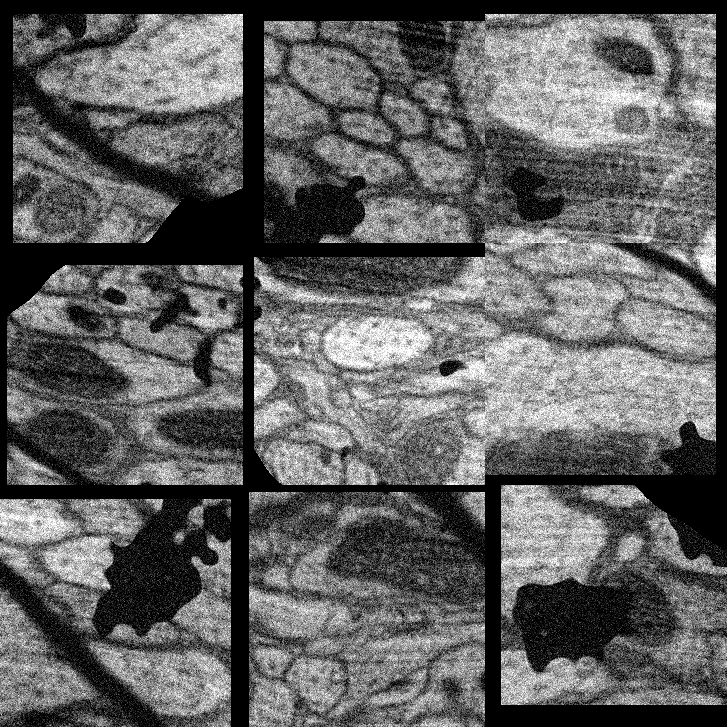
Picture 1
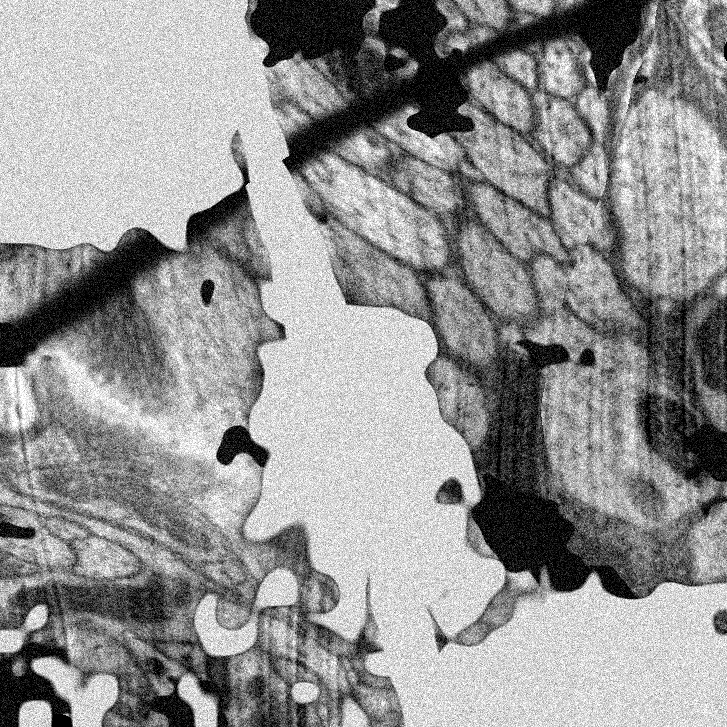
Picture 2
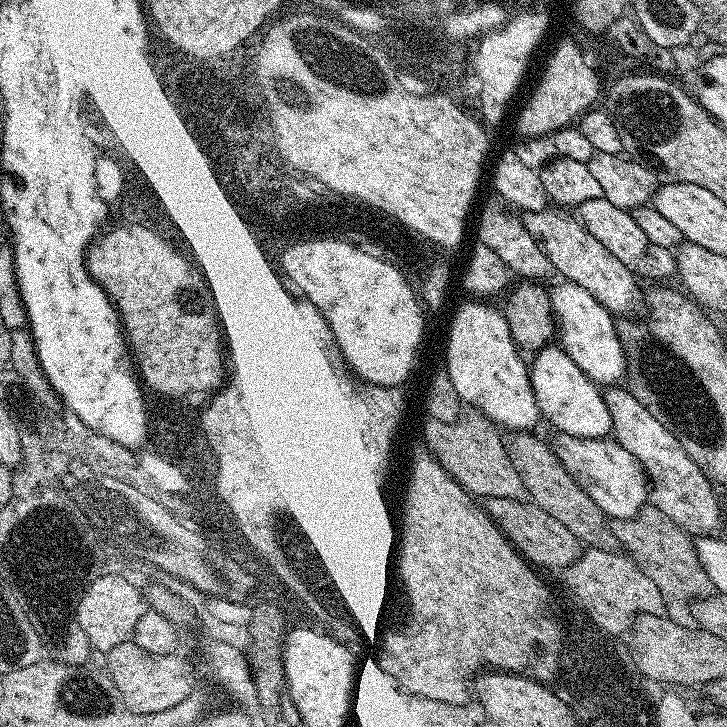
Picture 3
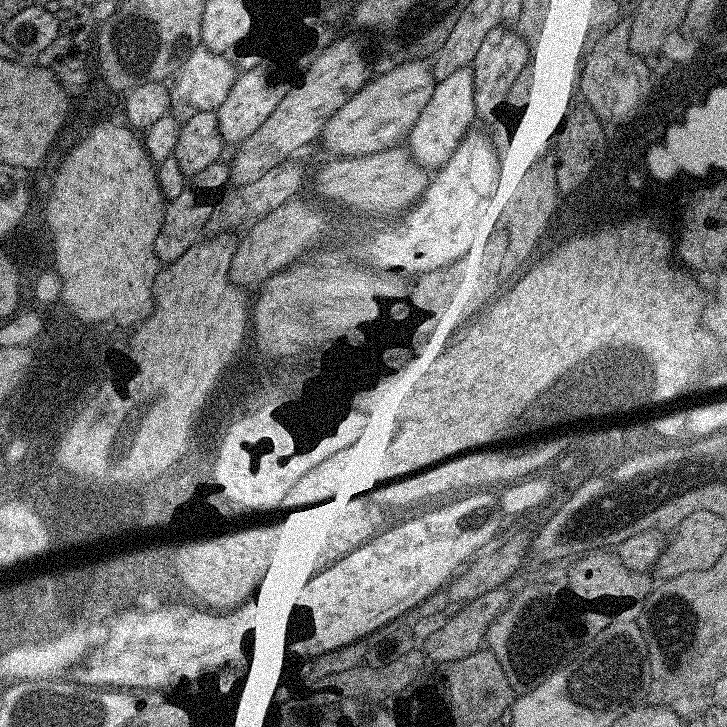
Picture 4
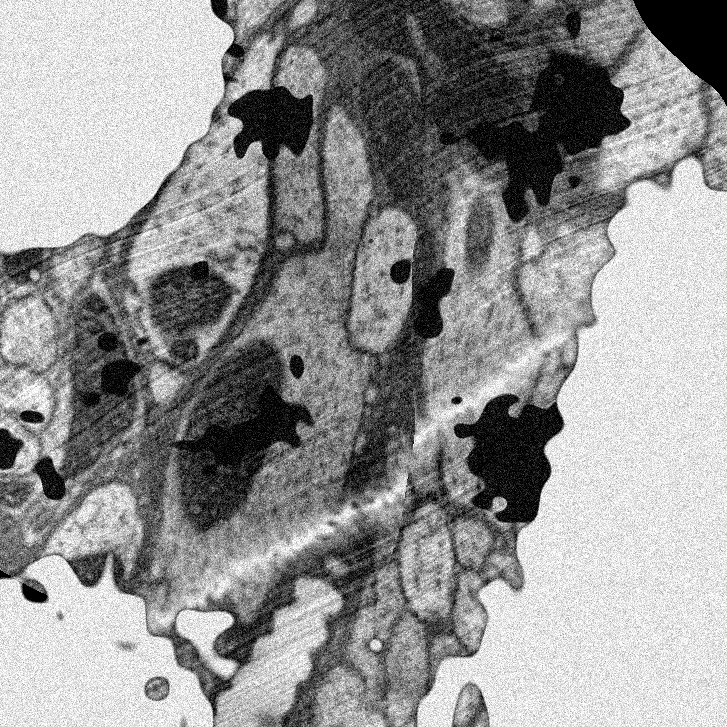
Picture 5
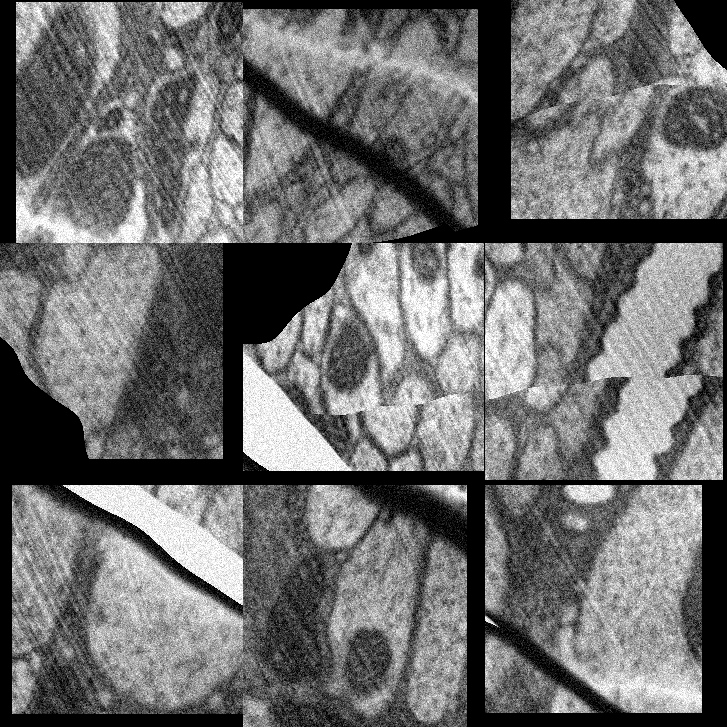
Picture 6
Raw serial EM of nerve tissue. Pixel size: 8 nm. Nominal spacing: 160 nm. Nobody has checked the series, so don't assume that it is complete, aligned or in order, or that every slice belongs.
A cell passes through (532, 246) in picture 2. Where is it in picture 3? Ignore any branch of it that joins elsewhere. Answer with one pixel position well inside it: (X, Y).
(500, 225)

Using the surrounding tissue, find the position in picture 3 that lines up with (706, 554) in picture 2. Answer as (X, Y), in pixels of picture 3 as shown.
(215, 23)

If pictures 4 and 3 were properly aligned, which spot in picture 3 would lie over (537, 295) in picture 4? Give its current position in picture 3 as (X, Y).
(423, 473)

